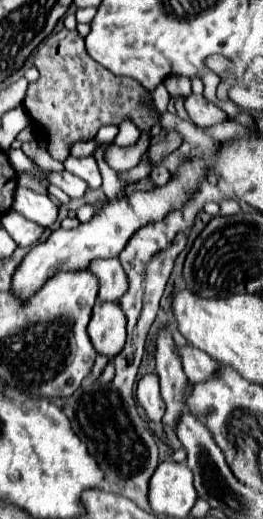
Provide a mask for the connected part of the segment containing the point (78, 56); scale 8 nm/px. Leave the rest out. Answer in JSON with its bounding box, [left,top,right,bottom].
[23,29,157,161]

